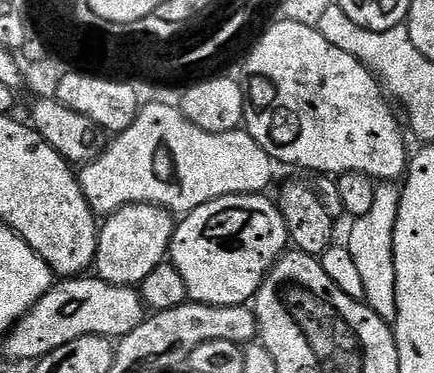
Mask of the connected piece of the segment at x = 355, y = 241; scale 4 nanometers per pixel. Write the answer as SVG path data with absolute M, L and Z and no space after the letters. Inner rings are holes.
M390 181L379 182L376 186L376 201L364 217L354 219L350 227L348 246L352 261L360 272L360 281L364 281L364 302L380 318L392 321L396 317L396 261L394 260L394 230L396 217L400 213L402 187Z

